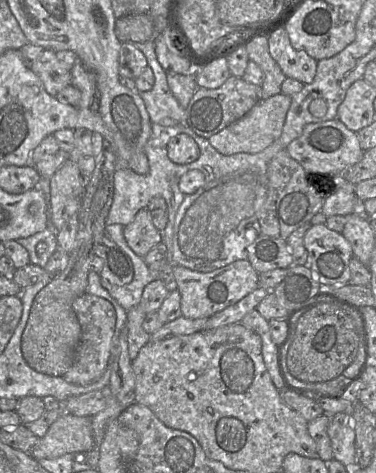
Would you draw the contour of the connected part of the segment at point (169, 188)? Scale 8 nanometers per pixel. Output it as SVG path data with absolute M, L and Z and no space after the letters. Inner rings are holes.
M146 145L144 153L149 162L149 171L147 174L141 175L133 171L127 165L120 165L114 175L114 196L113 203L110 207L106 218L106 225L121 224L123 226L131 223L137 212L143 208L147 208L150 200L154 197L162 197L167 203L168 221L162 232L162 242L167 247L165 260L168 266L173 266L173 226L179 206L185 198L179 189L179 181L181 174L197 168L188 168L189 164L176 164L171 161L167 154L166 147L153 147Z

